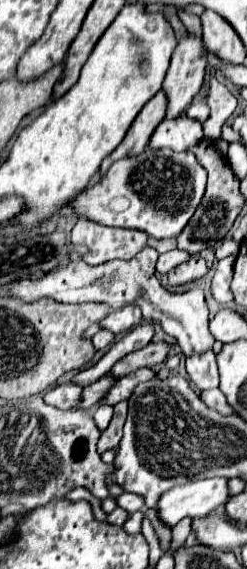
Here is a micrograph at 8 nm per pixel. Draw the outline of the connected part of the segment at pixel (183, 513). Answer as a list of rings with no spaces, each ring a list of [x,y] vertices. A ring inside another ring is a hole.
[[[214,477],[202,481],[190,481],[186,485],[166,491],[158,505],[158,519],[164,519],[166,527],[174,527],[184,517],[206,517],[216,507],[224,505],[228,497],[228,481]]]

